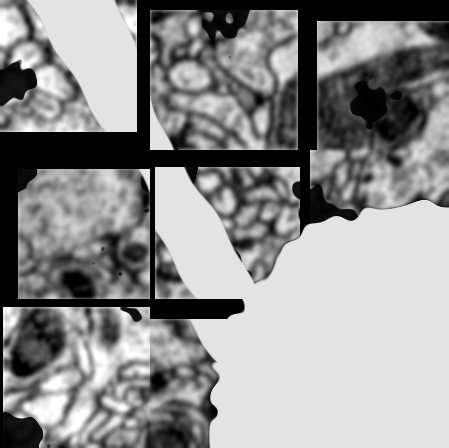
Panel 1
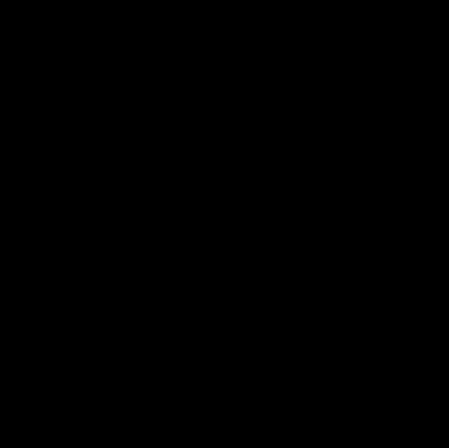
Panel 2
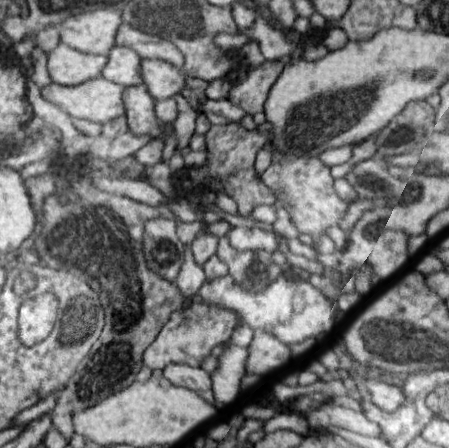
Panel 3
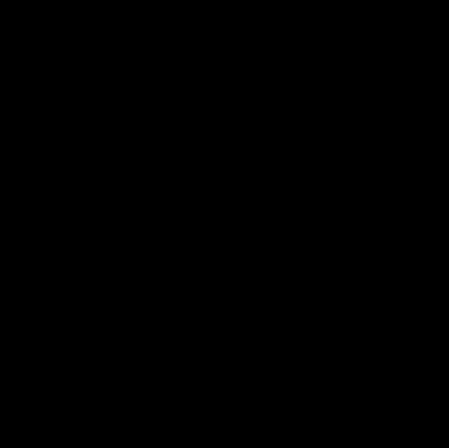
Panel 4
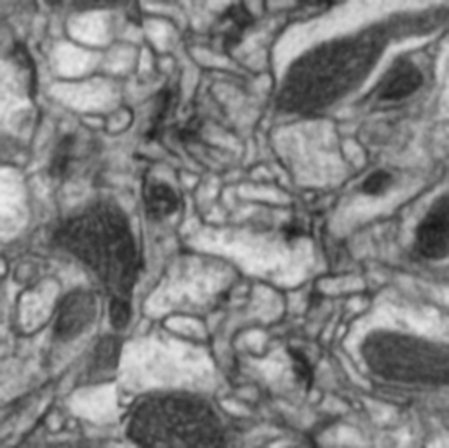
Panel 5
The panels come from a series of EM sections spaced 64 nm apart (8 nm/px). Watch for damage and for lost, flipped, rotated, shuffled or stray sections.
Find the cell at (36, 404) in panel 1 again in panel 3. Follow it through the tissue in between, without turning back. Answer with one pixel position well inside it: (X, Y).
(156, 413)

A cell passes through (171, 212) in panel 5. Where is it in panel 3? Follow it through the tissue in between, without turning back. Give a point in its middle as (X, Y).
(164, 252)

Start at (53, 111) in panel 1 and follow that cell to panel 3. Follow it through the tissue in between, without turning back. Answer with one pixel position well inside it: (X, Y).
(113, 129)

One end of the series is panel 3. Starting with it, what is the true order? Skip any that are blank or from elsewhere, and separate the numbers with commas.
3, 5, 1

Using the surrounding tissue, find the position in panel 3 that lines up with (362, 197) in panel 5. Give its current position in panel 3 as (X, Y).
(361, 245)

